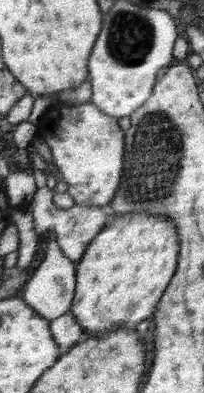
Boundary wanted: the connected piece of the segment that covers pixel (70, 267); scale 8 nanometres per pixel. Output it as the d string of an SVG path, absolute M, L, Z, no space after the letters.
M54 237L50 240L48 248L46 248L46 256L44 262L34 269L34 273L30 275L30 279L20 297L27 305L30 305L46 320L54 320L69 311L76 295L77 284L77 262L70 260L64 256L59 244L54 242Z

